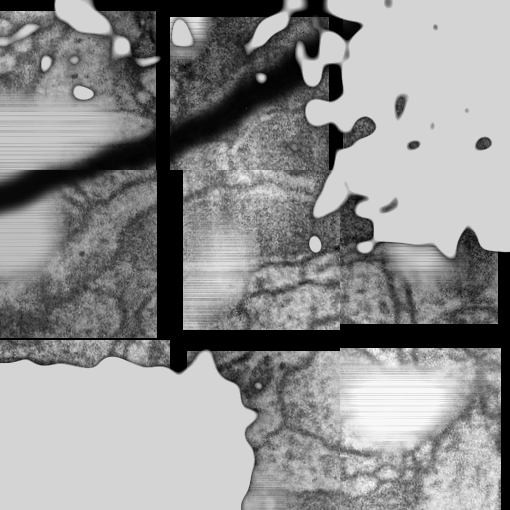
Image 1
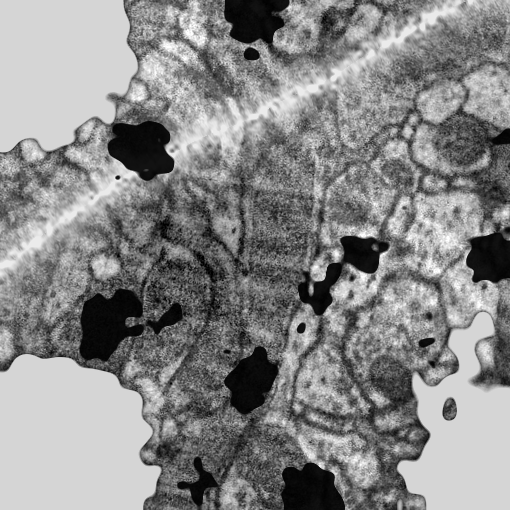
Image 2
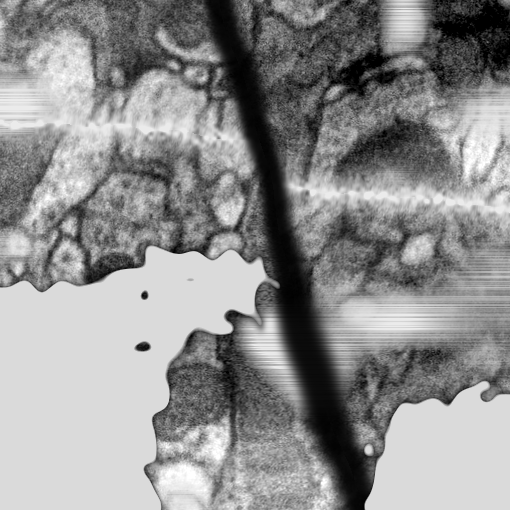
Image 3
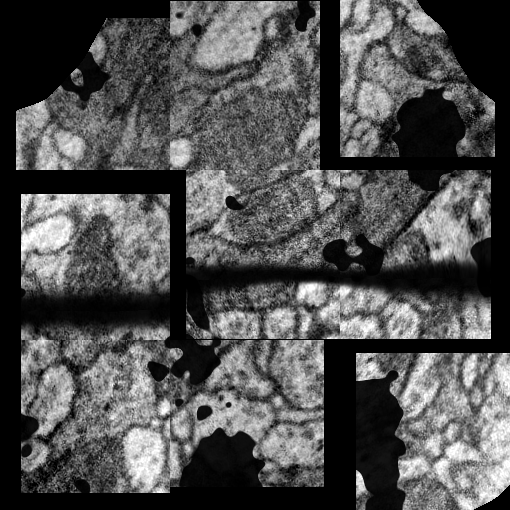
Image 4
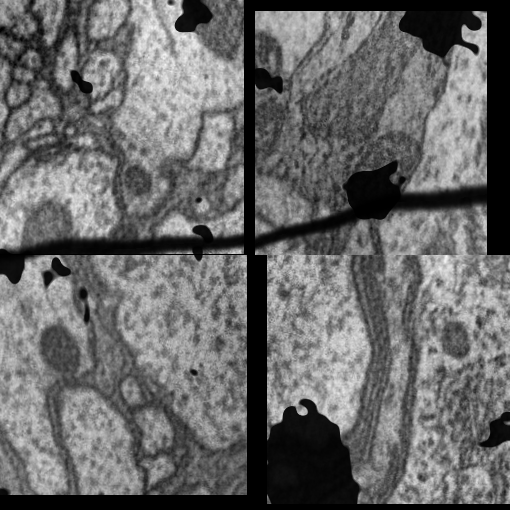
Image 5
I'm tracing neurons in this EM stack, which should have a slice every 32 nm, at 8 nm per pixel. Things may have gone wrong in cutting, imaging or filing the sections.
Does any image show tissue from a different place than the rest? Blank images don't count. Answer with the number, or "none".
5

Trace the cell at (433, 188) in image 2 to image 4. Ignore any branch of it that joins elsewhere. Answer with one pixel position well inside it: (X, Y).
(181, 424)

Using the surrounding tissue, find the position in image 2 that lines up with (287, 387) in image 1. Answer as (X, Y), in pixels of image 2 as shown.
(402, 284)

